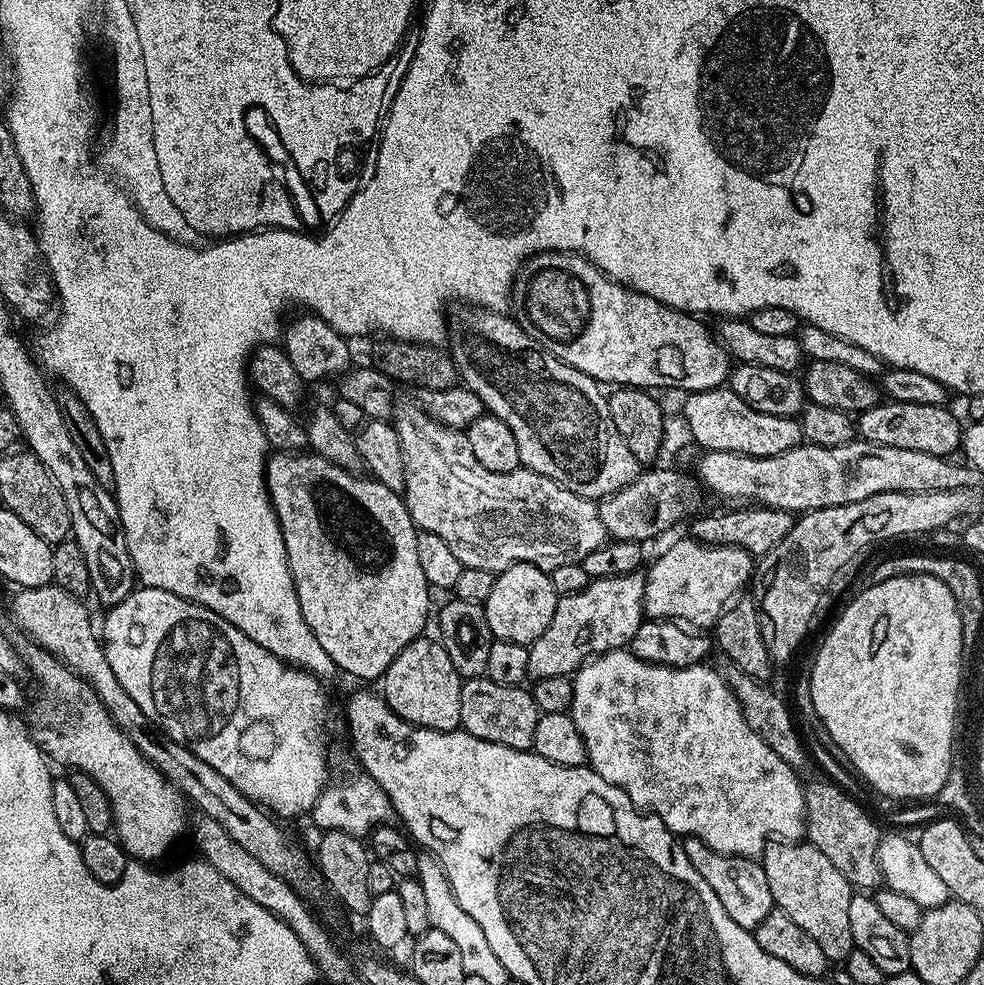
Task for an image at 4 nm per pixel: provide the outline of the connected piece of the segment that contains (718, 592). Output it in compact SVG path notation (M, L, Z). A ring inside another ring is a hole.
M685 538L670 545L646 572L643 615L654 620L683 622L696 630L711 629L753 572L754 560L746 550L707 546Z

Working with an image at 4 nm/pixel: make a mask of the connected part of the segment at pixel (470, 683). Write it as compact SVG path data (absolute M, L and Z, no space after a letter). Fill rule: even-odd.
M468 678L460 685L462 690L462 718L460 728L474 734L474 738L482 738L486 742L498 742L502 746L517 748L519 752L527 752L533 747L534 736L538 730L538 722L542 715L540 707L527 687L514 684L499 684L487 678Z

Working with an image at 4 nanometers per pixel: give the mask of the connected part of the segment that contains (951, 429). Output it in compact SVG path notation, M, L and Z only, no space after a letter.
M881 402L859 413L858 428L869 444L894 446L898 450L914 450L922 454L946 457L962 444L962 424L947 407L938 404L901 404Z

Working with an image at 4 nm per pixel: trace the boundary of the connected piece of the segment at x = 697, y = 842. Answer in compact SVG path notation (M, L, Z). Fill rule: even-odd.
M697 836L687 837L683 845L684 853L688 855L690 862L694 862L698 874L702 874L706 882L710 882L710 890L718 894L718 902L722 902L726 914L730 914L730 918L734 918L738 926L749 930L755 929L756 925L761 924L774 911L770 882L759 859L710 850L708 844Z

